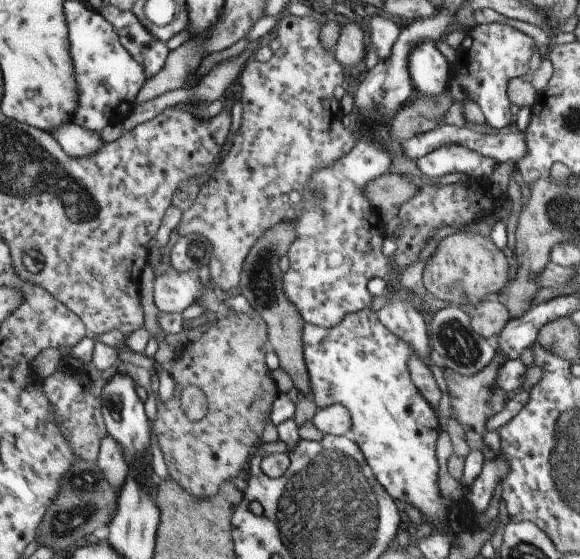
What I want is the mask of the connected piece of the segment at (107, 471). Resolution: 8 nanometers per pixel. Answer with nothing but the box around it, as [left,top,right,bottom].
[97,434,128,494]

